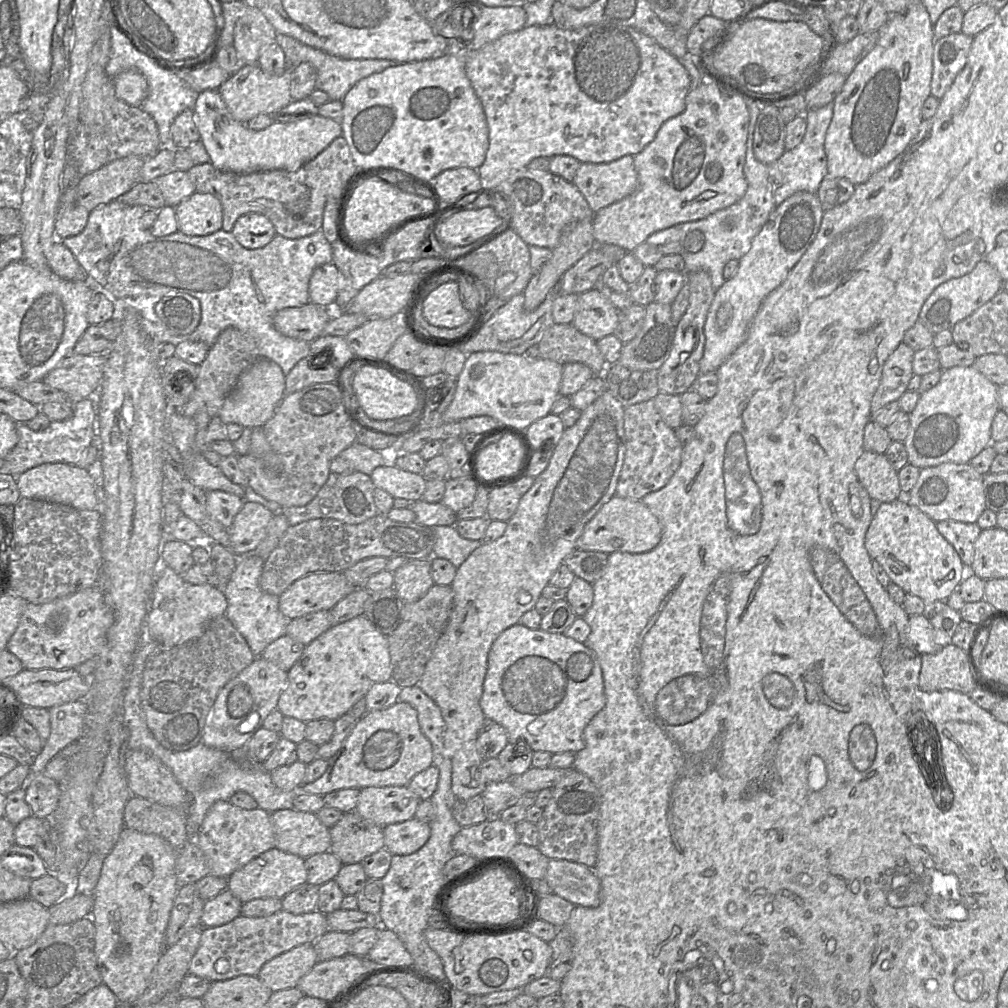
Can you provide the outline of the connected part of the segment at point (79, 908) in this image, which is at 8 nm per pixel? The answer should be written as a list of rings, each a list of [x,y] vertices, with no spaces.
[[[75,894],[71,898],[60,900],[49,908],[51,925],[74,923],[90,916],[93,907],[93,895]]]

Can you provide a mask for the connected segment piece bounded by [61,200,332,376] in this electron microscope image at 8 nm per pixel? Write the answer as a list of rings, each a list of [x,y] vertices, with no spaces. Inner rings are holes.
[[[118,200],[99,205],[89,213],[86,227],[81,233],[61,242],[72,252],[88,278],[98,282],[116,299],[175,294],[189,294],[196,298],[200,303],[201,319],[196,329],[188,335],[188,341],[204,342],[211,347],[224,329],[237,328],[252,335],[257,342],[258,356],[277,363],[285,376],[301,359],[310,355],[309,343],[280,333],[273,324],[273,318],[282,309],[309,303],[308,288],[313,271],[321,265],[332,263],[331,243],[325,238],[322,228],[298,239],[287,239],[277,234],[265,247],[248,249],[231,232],[223,229],[205,236],[188,236],[177,231],[156,237],[141,224],[141,217],[147,210],[150,208],[126,205]]]

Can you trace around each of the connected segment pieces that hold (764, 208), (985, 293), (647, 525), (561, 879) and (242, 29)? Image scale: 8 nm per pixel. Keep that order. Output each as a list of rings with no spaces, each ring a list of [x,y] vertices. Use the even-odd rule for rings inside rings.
[[[745,100],[749,111],[748,134],[746,141],[746,159],[744,176],[747,181],[747,190],[744,196],[735,204],[718,210],[709,216],[691,222],[685,222],[651,234],[646,243],[661,246],[670,242],[682,242],[685,236],[693,231],[700,230],[705,236],[703,248],[696,253],[682,252],[685,263],[685,272],[703,270],[707,272],[715,290],[719,289],[725,279],[723,269],[732,259],[739,260],[749,250],[753,238],[760,232],[771,212],[791,195],[804,191],[816,194],[827,173],[827,158],[824,150],[826,132],[833,115],[833,101],[827,105],[808,109],[803,113],[806,119],[805,135],[798,146],[785,150],[776,161],[764,164],[759,162],[753,153],[753,135],[760,111],[766,104],[756,104]]]
[[[982,260],[971,272],[937,286],[924,302],[919,320],[933,334],[944,329],[951,330],[958,321],[963,320],[994,297],[1003,288],[1003,283],[998,271],[986,260]]]
[[[614,495],[585,525],[576,548],[586,551],[644,553],[654,549],[662,537],[658,518],[641,500]]]
[[[549,859],[543,878],[553,894],[575,906],[596,908],[600,905],[600,880],[593,868],[576,862]]]
[[[247,5],[234,28],[233,46],[238,60],[244,65],[257,64],[260,54],[276,41],[277,34],[258,8]]]

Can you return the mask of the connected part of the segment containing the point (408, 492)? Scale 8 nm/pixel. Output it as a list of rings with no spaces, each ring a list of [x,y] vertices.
[[[389,460],[373,470],[370,475],[375,488],[389,493],[394,499],[403,498],[411,502],[421,500],[427,480],[422,474],[405,471]]]

